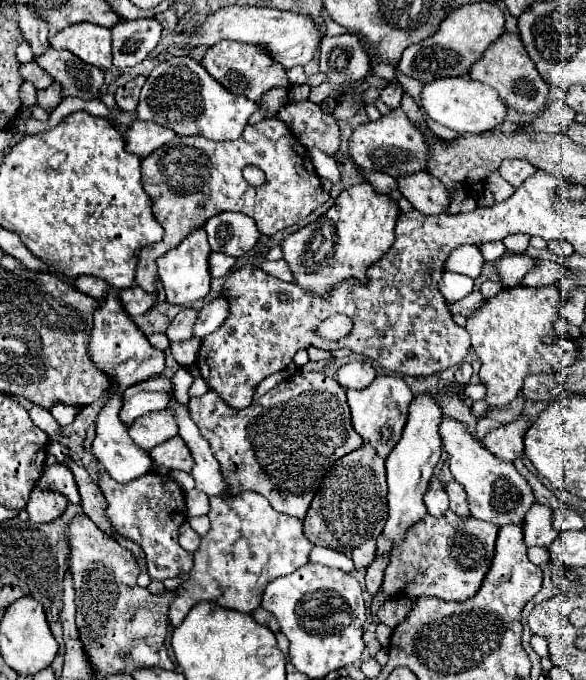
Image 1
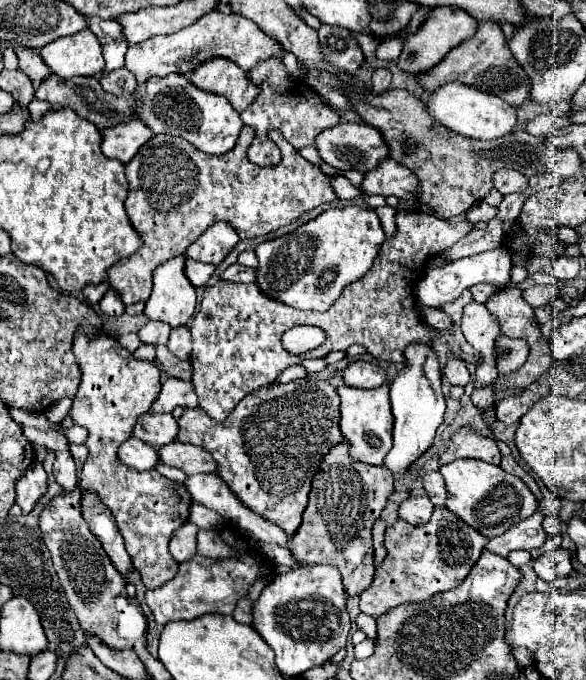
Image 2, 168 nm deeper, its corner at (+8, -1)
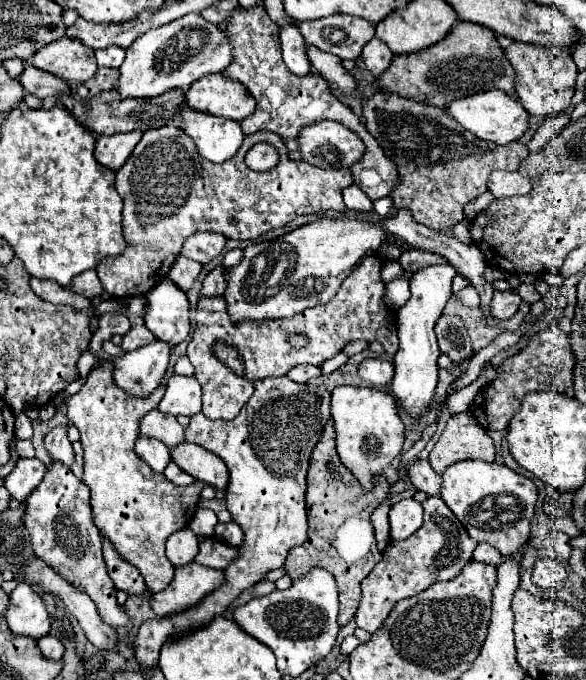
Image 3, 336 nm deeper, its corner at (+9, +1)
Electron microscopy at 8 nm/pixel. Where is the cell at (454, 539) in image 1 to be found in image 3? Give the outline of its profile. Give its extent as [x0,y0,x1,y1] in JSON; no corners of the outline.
[355,496,477,634]

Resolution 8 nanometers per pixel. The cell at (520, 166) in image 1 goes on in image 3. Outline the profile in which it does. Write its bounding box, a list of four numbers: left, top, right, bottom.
[489,172,531,198]

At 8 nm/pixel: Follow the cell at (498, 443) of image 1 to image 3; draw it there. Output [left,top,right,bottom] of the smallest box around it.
[429,412,495,474]

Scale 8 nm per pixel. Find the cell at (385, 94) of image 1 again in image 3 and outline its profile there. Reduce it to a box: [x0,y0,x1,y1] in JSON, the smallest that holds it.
[361,36,393,76]

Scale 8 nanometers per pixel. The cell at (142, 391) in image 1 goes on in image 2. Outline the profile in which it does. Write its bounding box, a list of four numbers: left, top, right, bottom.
[150,378,198,414]

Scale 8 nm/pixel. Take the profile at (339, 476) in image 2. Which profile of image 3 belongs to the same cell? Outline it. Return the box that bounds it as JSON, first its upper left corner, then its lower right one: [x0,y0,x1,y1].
[285,420,389,626]

